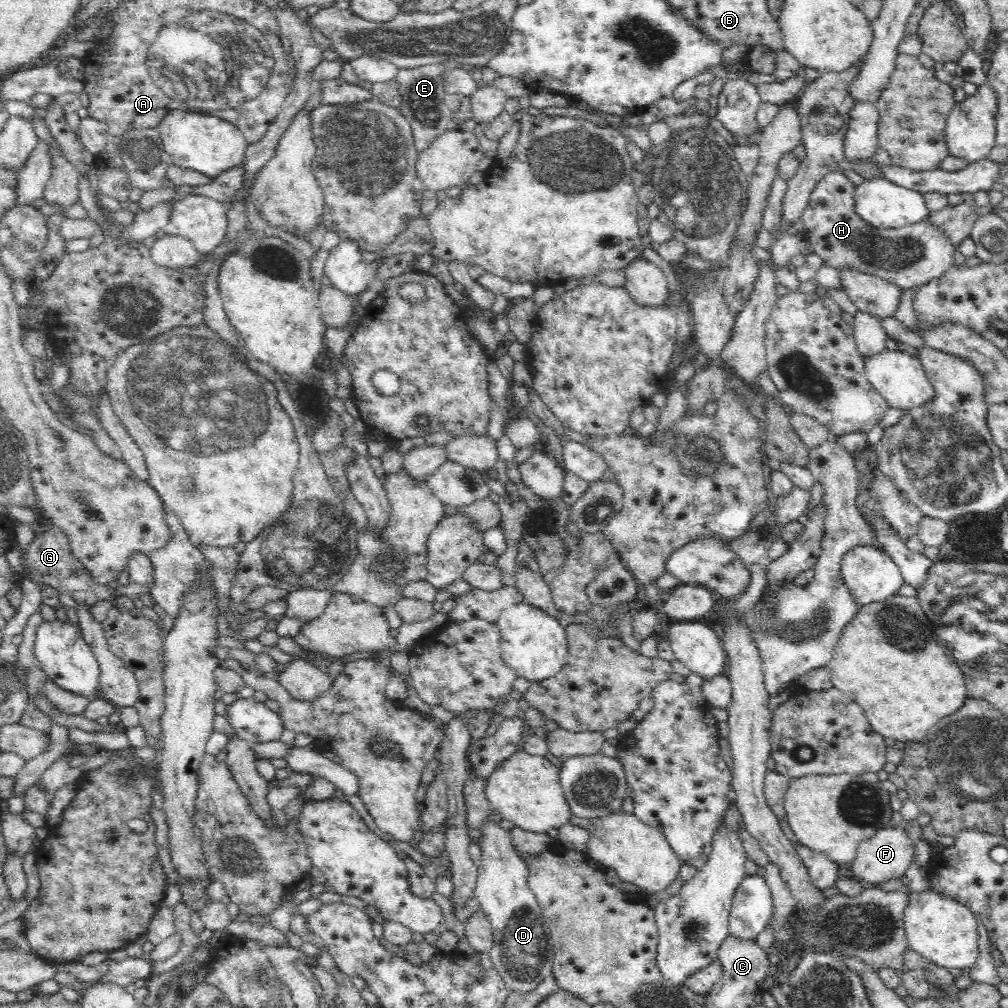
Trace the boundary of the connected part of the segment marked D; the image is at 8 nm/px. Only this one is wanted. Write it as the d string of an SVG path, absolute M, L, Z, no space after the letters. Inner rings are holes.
M493 813L483 827L483 837L478 840L483 855L478 865L475 899L490 919L493 942L488 952L508 994L527 993L549 977L554 951L540 905L526 882L528 867L520 857L521 852L512 845L509 831L498 826L500 820L501 817Z

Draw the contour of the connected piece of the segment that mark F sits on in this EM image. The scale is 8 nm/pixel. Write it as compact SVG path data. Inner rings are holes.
M903 826L884 827L859 844L856 858L850 864L853 872L852 878L864 883L866 887L900 880L912 860L914 860L912 841Z

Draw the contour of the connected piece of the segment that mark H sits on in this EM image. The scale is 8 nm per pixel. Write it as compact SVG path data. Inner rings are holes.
M838 170L825 174L824 178L816 183L816 187L811 193L809 206L804 210L800 221L804 223L808 242L811 243L810 247L822 259L823 263L836 269L852 267L860 272L883 278L901 289L924 286L953 267L957 248L952 245L952 239L942 229L932 225L932 218L901 228L888 230L873 228L861 220L855 212L856 188L844 173Z

